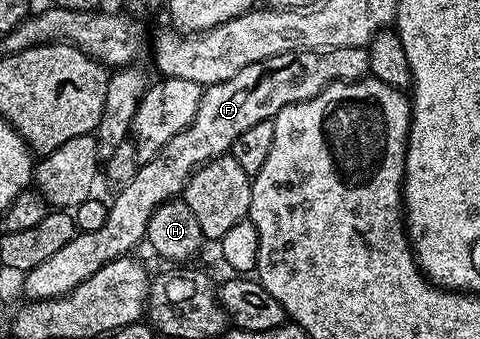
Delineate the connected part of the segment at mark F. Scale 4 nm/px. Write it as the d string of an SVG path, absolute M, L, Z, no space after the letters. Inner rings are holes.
M363 46L334 48L323 52L299 49L278 56L270 56L258 64L250 64L250 68L242 68L242 72L238 72L238 76L230 76L230 80L226 80L222 84L207 87L198 104L198 112L194 116L192 125L182 132L178 132L178 136L174 136L174 140L170 140L170 144L166 144L162 148L162 152L158 152L158 156L143 163L140 171L134 176L134 180L130 180L130 184L115 191L114 197L116 199L111 199L106 224L102 224L102 228L94 228L94 232L77 233L76 237L70 240L70 244L66 244L66 248L54 252L54 256L50 256L50 260L42 260L42 264L38 264L38 268L29 270L23 275L25 294L23 297L34 302L47 298L60 298L63 294L69 294L71 290L78 288L78 284L90 280L90 276L94 276L94 272L98 272L98 268L102 268L115 258L131 255L132 249L139 242L145 241L150 216L154 211L164 202L179 199L184 193L186 184L192 179L193 172L200 169L201 166L205 166L206 163L213 162L215 158L225 157L231 151L234 140L238 140L238 136L242 136L242 132L246 132L246 128L267 118L275 118L278 111L290 104L298 104L318 96L318 92L325 90L331 82L357 82L360 78L367 77L369 77L368 52Z

